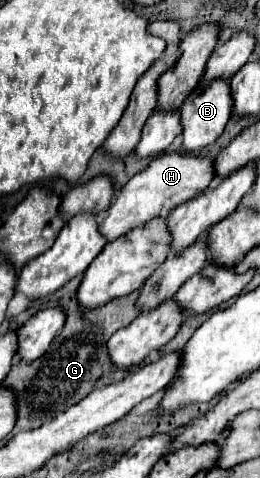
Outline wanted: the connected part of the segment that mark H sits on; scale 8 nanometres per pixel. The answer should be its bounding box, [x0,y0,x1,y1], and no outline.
[99,152,215,242]

